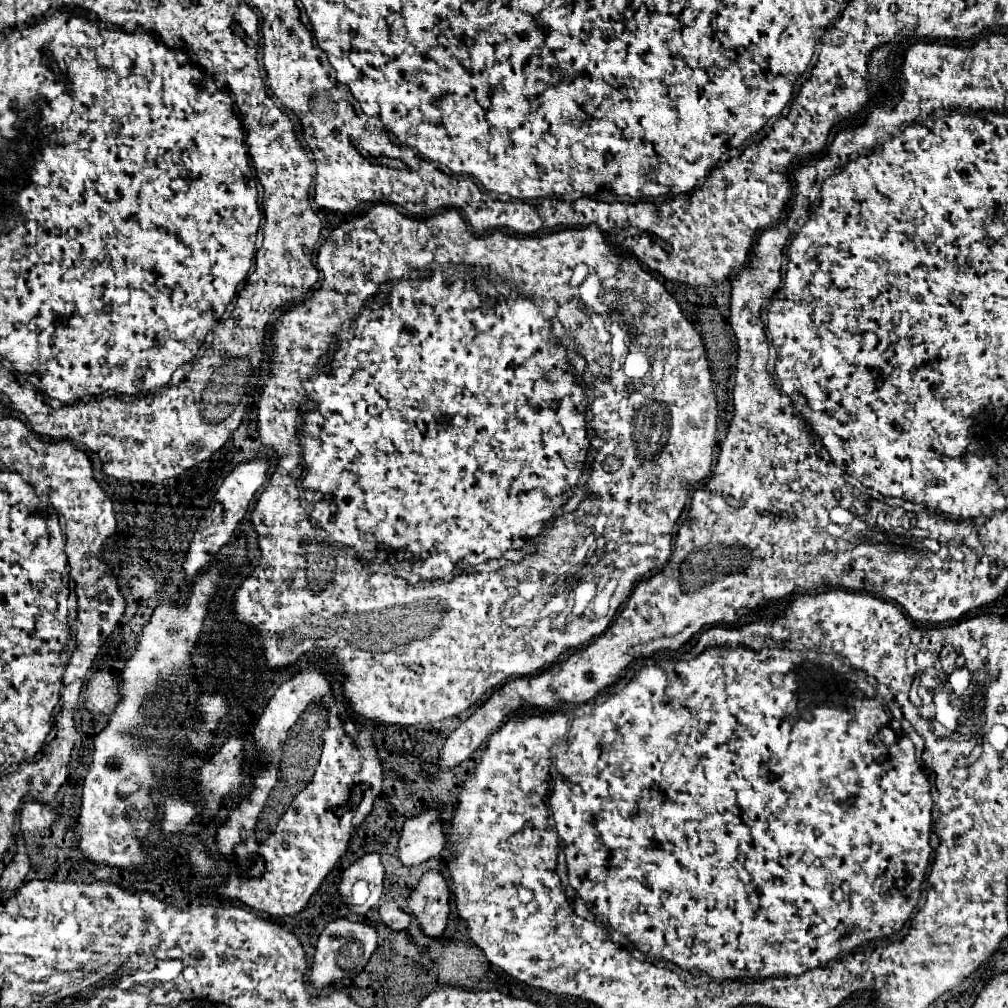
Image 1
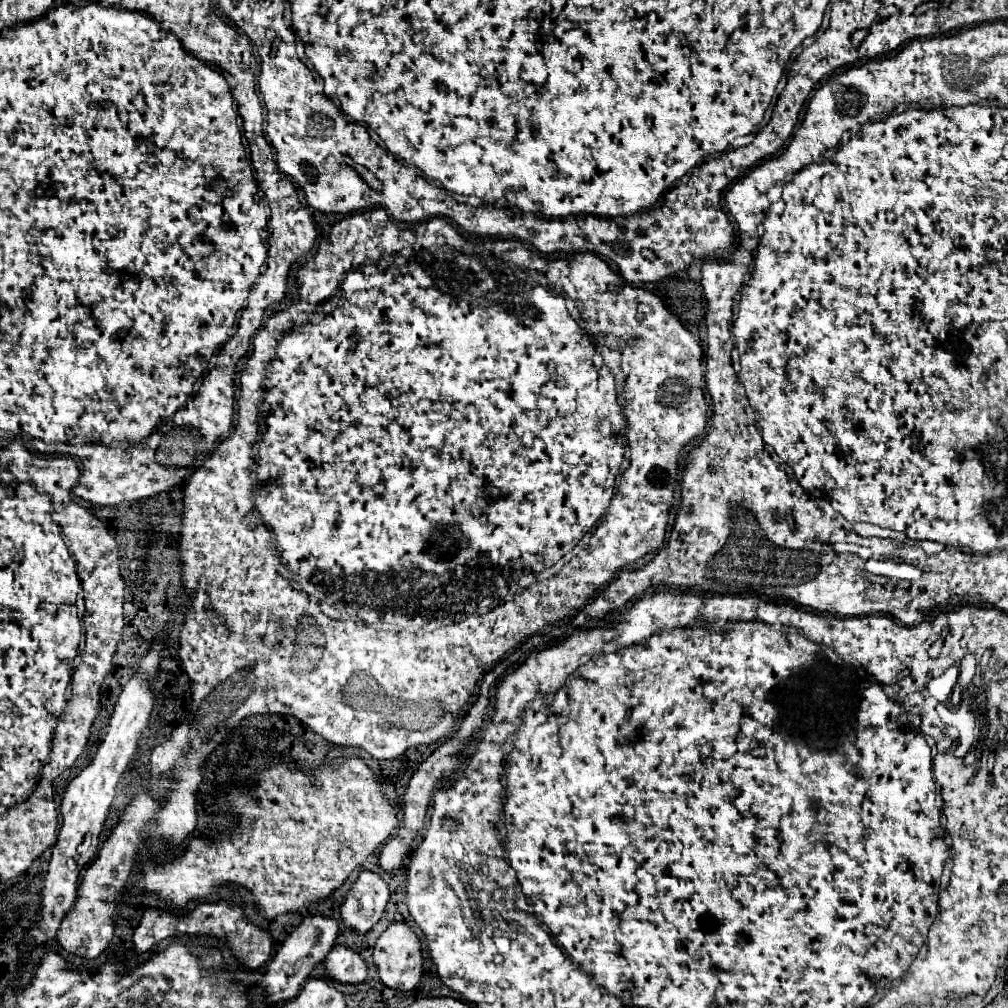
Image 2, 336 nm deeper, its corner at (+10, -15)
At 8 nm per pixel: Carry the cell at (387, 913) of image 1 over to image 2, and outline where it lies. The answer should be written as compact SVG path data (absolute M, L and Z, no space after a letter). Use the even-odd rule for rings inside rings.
M334 946L326 956L326 972L338 982L358 984L368 978L368 964L362 954L350 946Z

